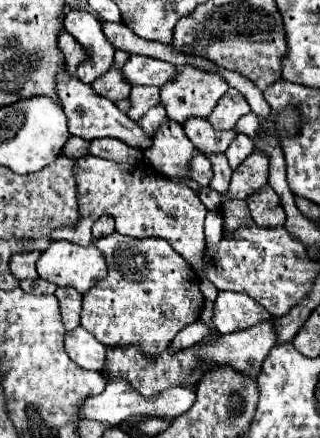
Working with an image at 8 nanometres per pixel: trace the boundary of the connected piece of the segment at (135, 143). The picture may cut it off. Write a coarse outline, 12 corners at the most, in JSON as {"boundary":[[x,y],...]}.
{"boundary":[[70,72],[56,88],[72,136],[152,144],[110,100]]}

